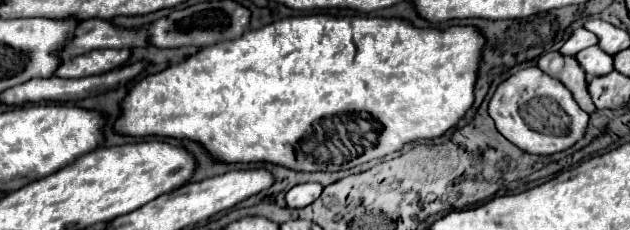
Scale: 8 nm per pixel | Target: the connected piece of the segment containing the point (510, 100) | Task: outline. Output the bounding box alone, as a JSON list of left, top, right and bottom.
[490,67,590,155]

